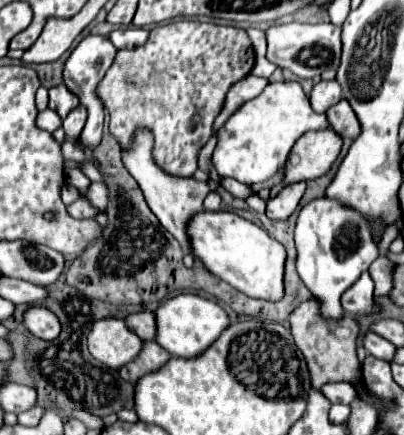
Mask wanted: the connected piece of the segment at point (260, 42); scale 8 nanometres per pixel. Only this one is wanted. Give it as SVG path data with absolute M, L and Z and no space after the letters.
M247 28L247 34L251 38L251 44L255 48L255 56L263 58L265 56L265 48L267 48L267 40L265 40L265 32L257 30L257 28Z

